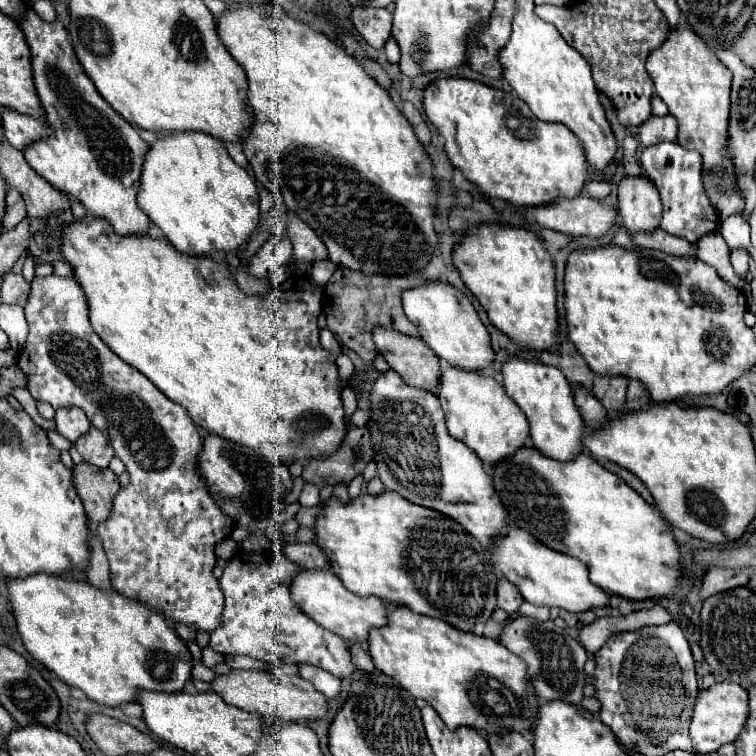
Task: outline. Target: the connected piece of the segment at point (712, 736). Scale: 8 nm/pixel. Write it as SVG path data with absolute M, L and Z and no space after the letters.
M718 682L698 692L694 716L690 722L690 738L696 752L716 752L722 744L734 742L748 716L748 692L732 682Z

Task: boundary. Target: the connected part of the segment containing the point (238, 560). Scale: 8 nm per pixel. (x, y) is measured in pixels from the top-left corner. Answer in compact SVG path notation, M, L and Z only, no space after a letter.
M280 550L270 554L242 552L226 562L224 574L218 580L224 594L224 612L220 626L210 634L210 646L228 654L246 654L264 662L290 662L290 664L314 664L330 674L344 678L356 668L350 662L348 644L334 632L324 630L312 618L308 618L288 594L292 576L300 572Z

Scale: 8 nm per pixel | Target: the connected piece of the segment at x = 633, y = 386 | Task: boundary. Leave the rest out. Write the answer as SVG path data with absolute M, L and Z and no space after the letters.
M630 380L628 394L626 394L626 408L640 410L640 408L646 408L648 404L650 404L650 396L648 396L644 384L640 384L638 380Z

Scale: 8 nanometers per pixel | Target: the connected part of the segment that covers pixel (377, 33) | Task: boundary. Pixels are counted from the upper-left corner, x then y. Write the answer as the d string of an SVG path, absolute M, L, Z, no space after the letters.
M352 8L350 20L370 46L384 48L392 28L392 14L386 8Z

